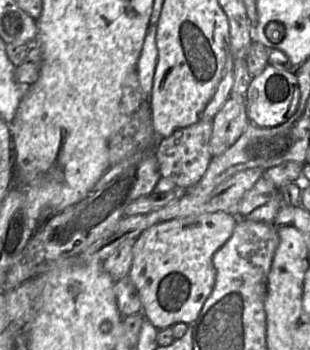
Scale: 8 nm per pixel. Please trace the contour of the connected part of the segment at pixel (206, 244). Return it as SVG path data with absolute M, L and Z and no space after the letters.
M223 211L205 213L201 215L192 215L192 216L187 216L187 217L182 217L182 218L175 218L175 219L167 220L167 221L152 225L151 227L144 230L138 236L138 238L136 238L134 245L133 245L132 265L131 265L128 275L132 279L133 283L135 284L139 292L139 296L140 296L141 303L142 303L142 309L143 309L142 313L144 314L145 318L148 318L150 322L158 330L166 328L166 327L172 327L172 325L174 325L177 322L193 324L196 321L205 301L210 296L214 288L214 285L215 285L216 270L213 265L213 255L232 236L234 228L239 218L244 218L244 217L233 216Z

